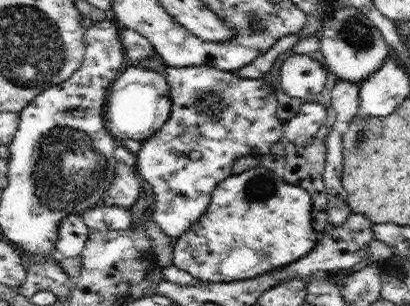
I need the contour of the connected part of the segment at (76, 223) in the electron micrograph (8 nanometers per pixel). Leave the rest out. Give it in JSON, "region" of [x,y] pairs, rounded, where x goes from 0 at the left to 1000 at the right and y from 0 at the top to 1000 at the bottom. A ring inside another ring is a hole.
{"region":[[[195,696],[161,706],[141,742],[141,837],[166,843],[198,833],[215,775],[217,745]]]}

